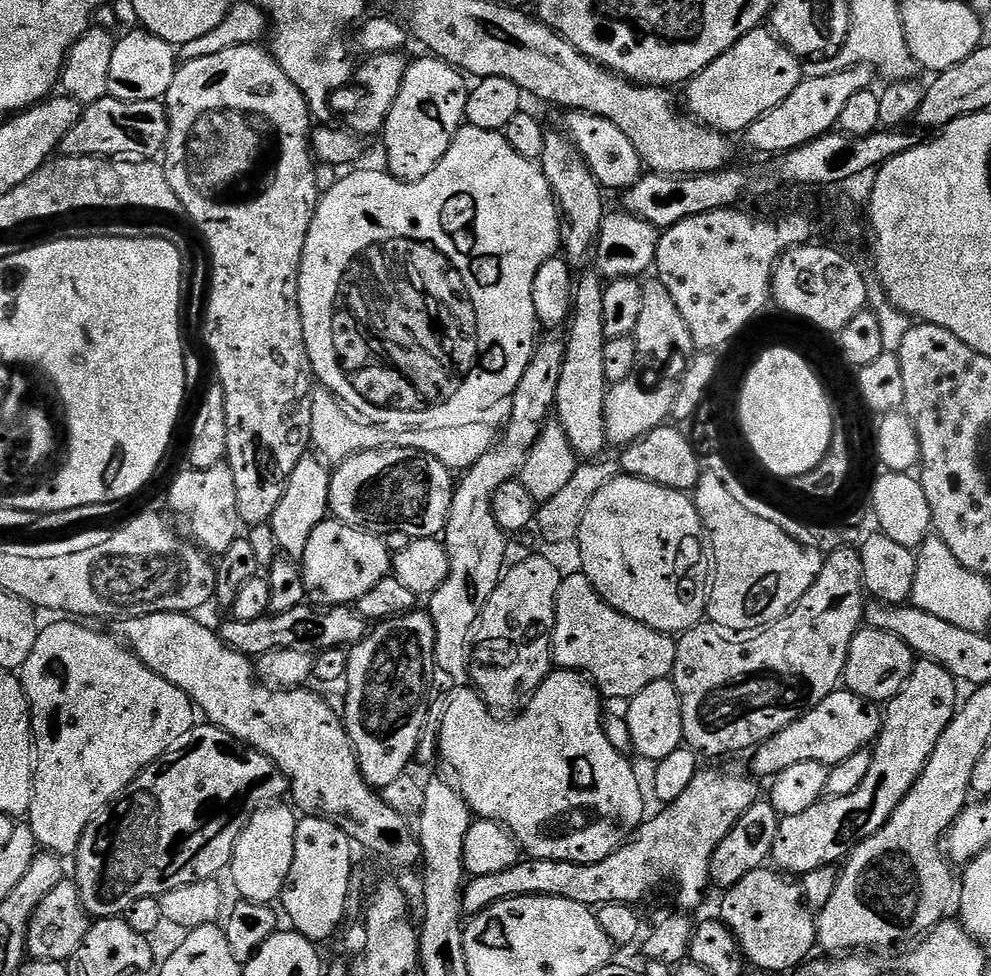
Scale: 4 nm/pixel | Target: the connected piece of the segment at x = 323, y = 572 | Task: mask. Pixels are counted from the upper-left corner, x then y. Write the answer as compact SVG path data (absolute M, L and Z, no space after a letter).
M335 518L326 519L310 534L302 557L307 599L316 606L355 605L362 594L370 594L370 590L391 573L392 558L393 553L379 535L346 526Z

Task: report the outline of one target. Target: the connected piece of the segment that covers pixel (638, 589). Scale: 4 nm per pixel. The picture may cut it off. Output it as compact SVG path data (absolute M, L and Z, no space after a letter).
M621 474L606 482L590 499L575 542L581 552L580 571L611 608L659 632L683 634L705 619L708 607L706 568L700 565L706 560L703 536L696 502L689 493Z

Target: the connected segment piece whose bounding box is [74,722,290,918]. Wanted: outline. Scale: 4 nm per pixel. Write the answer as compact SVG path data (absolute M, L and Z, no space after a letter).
M213 724L194 726L166 754L146 766L131 790L103 808L90 822L86 834L82 834L82 842L74 853L74 879L82 906L89 917L116 918L127 913L138 898L159 898L170 890L219 877L219 872L231 865L234 846L250 818L258 810L281 803L289 792L288 779L269 756L241 744Z

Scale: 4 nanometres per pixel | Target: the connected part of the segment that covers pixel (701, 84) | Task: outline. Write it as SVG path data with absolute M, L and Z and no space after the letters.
M771 31L747 32L726 54L687 81L687 111L703 127L725 134L743 133L794 91L802 79L802 64L791 50L781 44Z

